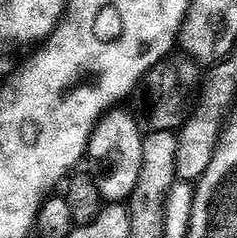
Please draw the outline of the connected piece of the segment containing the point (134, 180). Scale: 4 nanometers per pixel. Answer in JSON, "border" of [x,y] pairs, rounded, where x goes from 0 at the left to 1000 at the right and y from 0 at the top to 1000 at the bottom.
{"border":[[[464,462],[426,496],[422,521],[376,584],[367,672],[392,718],[384,769],[409,790],[430,845],[506,857],[540,845],[578,786],[603,697],[603,613],[612,592],[578,492],[557,466]]]}

